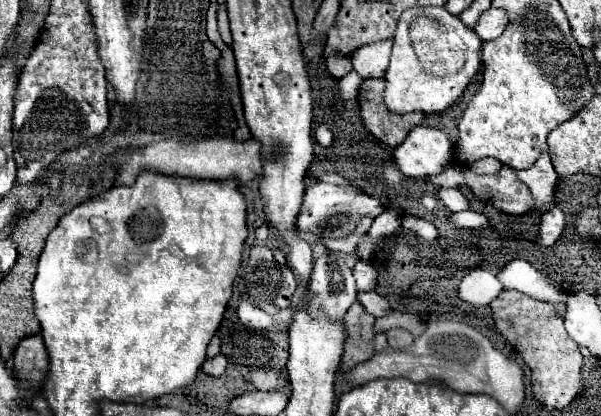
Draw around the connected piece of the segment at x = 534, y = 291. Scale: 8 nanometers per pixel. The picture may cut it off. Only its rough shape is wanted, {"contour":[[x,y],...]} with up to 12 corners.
{"contour":[[515,259],[499,281],[547,301],[563,317],[567,293],[527,261]]}

